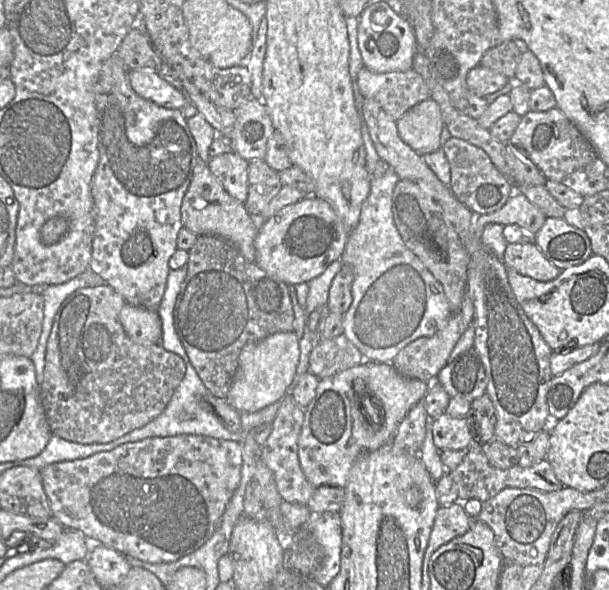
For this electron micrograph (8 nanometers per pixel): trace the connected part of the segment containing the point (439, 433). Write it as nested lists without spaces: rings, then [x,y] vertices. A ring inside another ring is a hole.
[[[446,412],[431,419],[433,442],[439,451],[467,450],[472,444],[465,417],[453,418]]]

